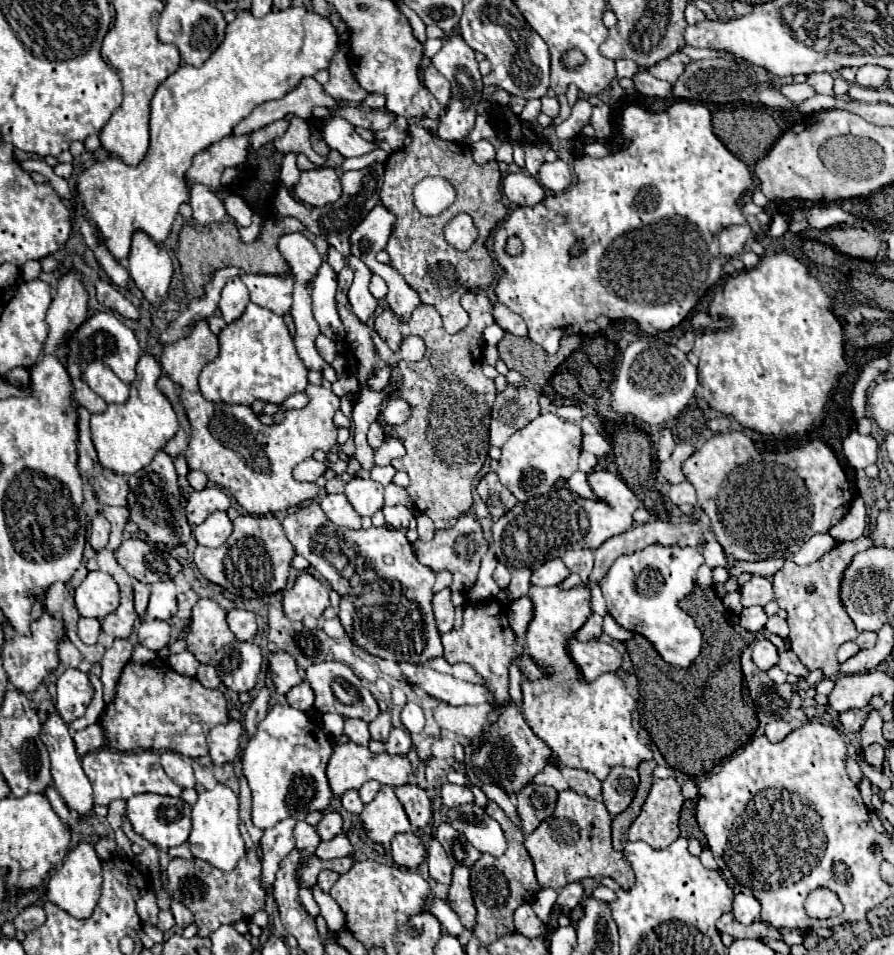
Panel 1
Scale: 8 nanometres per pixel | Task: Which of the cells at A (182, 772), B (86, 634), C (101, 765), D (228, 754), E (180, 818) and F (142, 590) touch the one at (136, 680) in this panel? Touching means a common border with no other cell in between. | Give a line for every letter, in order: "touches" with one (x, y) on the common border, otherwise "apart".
A: touches (177, 753)
B: apart
C: touches (132, 751)
D: touches (210, 729)
E: apart
F: apart

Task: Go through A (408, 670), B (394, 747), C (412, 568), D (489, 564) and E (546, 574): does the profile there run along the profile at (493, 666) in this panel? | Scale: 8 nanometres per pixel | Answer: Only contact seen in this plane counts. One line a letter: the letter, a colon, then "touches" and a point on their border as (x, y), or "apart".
A: touches (475, 671)
B: apart
C: touches (441, 645)
D: touches (476, 601)
E: apart

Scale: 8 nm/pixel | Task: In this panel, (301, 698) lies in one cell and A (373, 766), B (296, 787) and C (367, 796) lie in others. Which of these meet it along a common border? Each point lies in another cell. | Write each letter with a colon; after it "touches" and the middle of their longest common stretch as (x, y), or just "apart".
A: apart
B: touches (297, 708)
C: apart

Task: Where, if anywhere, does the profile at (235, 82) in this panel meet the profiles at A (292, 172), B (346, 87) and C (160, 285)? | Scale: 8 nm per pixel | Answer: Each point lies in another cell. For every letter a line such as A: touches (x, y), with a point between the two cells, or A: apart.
A: apart
B: touches (335, 52)
C: touches (147, 235)

